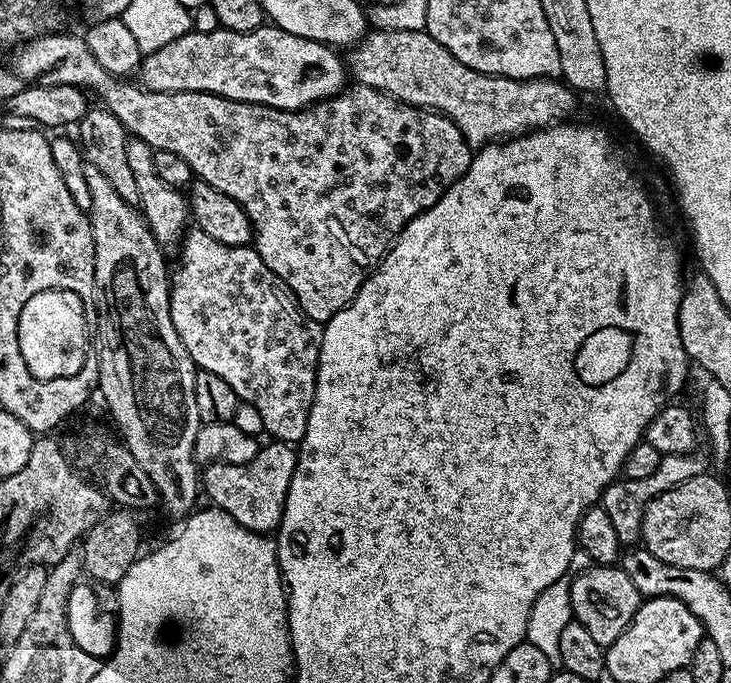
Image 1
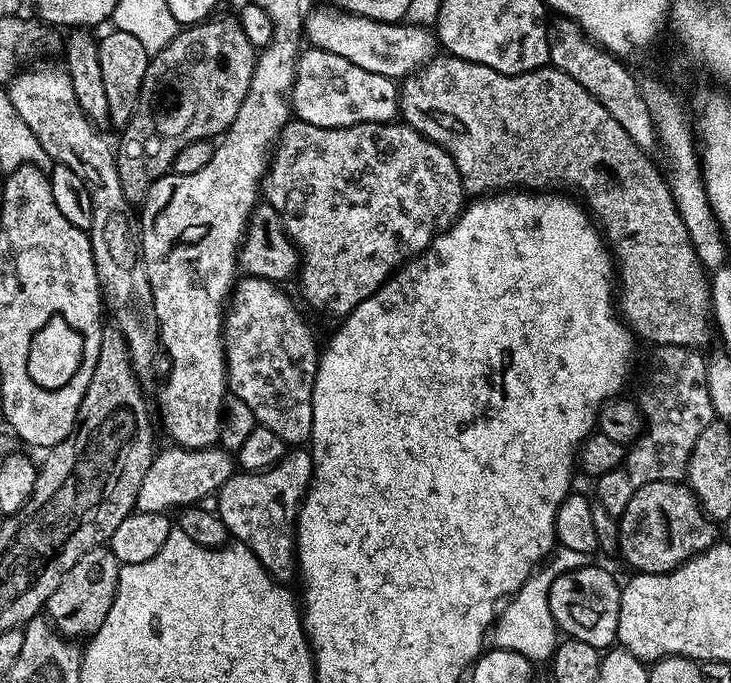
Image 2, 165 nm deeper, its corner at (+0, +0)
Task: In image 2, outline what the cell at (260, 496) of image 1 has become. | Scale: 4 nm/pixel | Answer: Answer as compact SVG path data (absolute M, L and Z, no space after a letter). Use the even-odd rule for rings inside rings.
M292 450L272 468L261 472L237 471L214 497L214 511L228 527L233 541L249 548L274 578L293 575L296 564L296 518L314 479L312 454Z

